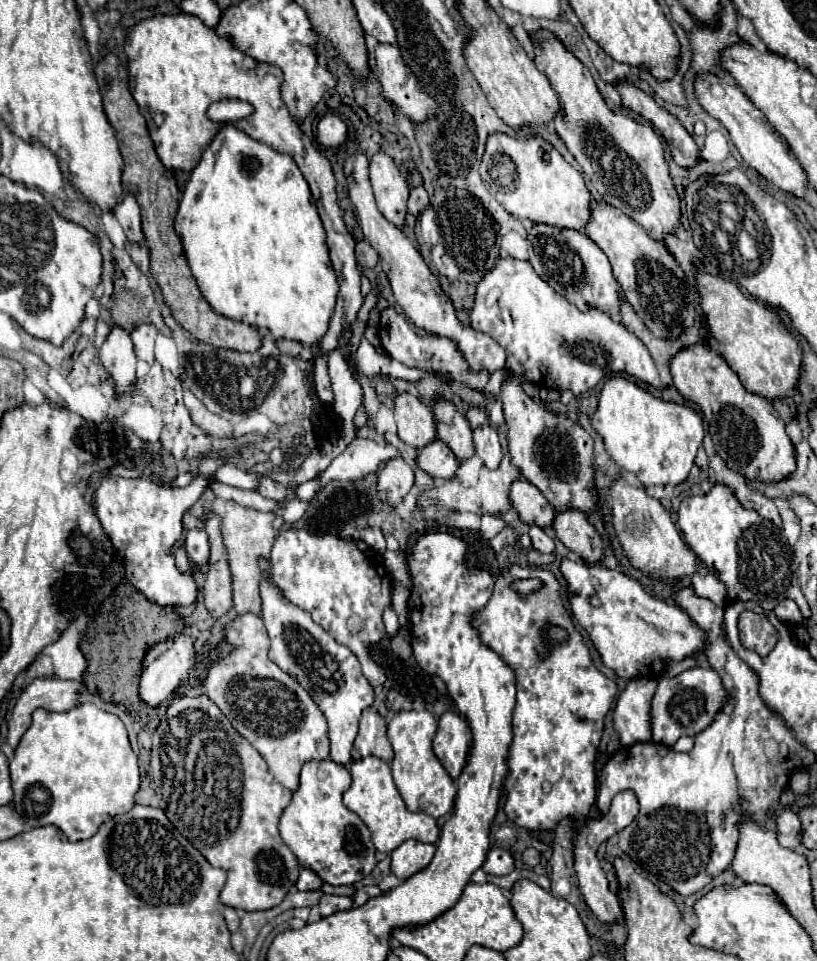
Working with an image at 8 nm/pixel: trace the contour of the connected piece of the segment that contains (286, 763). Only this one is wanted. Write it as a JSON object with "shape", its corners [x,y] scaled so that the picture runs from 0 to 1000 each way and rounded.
{"shape":[[[300,639],[288,645],[311,645],[311,650],[299,651],[294,656],[286,653],[286,661],[274,661],[275,666],[288,672],[288,676],[280,683],[275,683],[268,691],[256,695],[256,701],[248,710],[251,722],[258,726],[261,733],[268,735],[268,739],[278,745],[278,749],[285,753],[285,758],[317,780],[317,785],[324,789],[334,810],[351,822],[361,824],[368,797],[378,791],[403,789],[400,749],[398,749],[395,741],[390,739],[390,735],[381,728],[381,724],[366,714],[366,710],[361,706],[356,706],[354,701],[349,701],[339,691],[334,691],[327,685],[327,672],[329,672],[327,658],[322,656],[322,652],[312,652],[312,645],[319,645],[319,643],[310,641],[310,639]]]}

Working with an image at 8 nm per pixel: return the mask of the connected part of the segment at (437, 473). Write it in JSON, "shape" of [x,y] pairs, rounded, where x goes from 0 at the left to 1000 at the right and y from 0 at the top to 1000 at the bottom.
{"shape":[[[530,458],[510,470],[510,485],[530,497],[550,499],[562,487],[562,481],[545,460]]]}

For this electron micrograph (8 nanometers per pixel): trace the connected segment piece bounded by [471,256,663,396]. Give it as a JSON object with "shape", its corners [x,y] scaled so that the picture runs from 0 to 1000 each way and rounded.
{"shape":[[[625,266],[608,271],[606,279],[599,281],[599,285],[584,298],[581,318],[576,323],[576,339],[603,350],[618,362],[621,383],[625,383],[638,395],[652,398],[662,404],[699,406],[704,412],[711,412],[731,402],[733,395],[738,395],[738,385],[743,387],[743,381],[748,387],[767,387],[785,398],[812,404],[794,364],[777,348],[733,320],[721,318],[716,325],[709,323],[689,306],[679,304],[667,291],[662,291],[645,271],[633,271]]]}

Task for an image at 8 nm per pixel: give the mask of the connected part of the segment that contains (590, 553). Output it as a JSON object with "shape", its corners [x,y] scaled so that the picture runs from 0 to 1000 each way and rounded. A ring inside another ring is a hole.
{"shape":[[[711,531],[682,533],[677,541],[682,560],[701,574],[706,574],[716,585],[728,587],[738,581],[738,562],[731,556],[728,547],[718,541],[718,535]]]}

